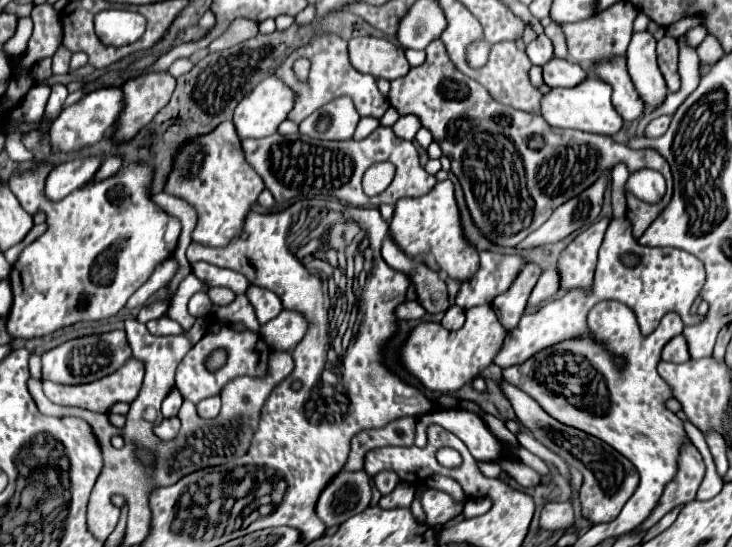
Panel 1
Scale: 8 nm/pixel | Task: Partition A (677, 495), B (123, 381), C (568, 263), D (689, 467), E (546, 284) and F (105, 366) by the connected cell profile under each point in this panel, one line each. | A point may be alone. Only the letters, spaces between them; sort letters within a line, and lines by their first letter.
A D
B
C
E
F

